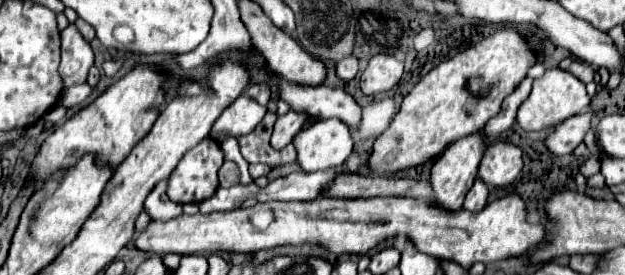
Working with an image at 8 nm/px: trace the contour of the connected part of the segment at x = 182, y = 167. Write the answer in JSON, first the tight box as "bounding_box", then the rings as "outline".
{"bounding_box":[167,137,223,205],"outline":[[[205,137],[199,145],[189,149],[175,167],[167,189],[169,199],[181,205],[209,199],[219,187],[217,171],[223,161],[221,145],[215,139]]]}

